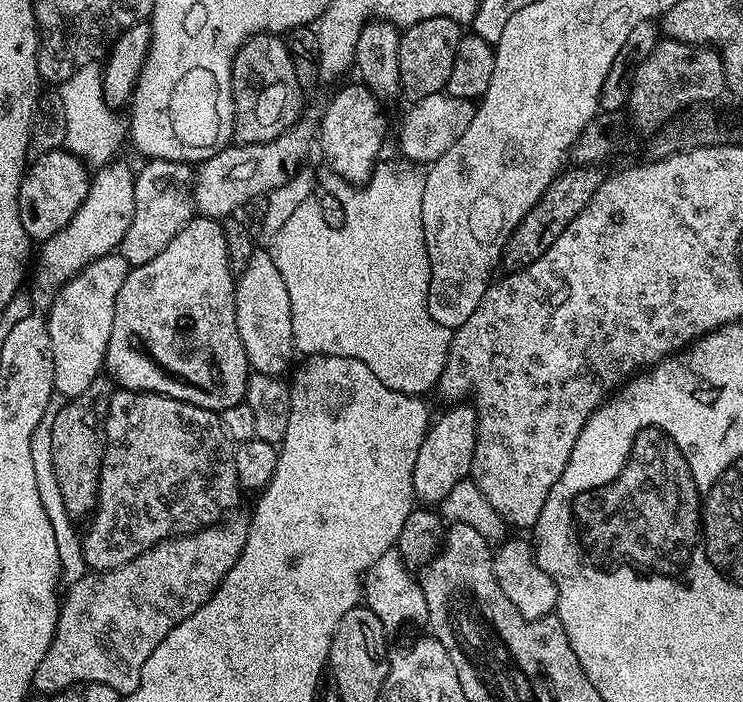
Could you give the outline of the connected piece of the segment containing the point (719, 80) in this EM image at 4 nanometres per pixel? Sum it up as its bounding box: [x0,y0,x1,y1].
[626,39,727,134]

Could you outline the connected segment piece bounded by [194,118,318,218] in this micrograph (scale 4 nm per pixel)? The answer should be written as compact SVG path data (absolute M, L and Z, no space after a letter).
M301 118L288 131L265 144L236 144L226 146L218 154L203 161L194 172L194 208L201 216L228 218L243 204L263 197L295 176L300 164L314 148L318 140L318 124L315 119Z

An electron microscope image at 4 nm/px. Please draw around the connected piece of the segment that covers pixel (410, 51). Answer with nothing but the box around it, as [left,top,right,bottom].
[398,16,462,102]

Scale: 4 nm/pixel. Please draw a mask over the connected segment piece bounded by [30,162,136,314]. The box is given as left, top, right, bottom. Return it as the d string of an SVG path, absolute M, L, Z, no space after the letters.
M113 162L95 169L88 186L88 194L78 208L78 214L74 214L74 218L70 218L70 222L62 230L58 230L58 234L39 245L34 256L34 267L30 272L30 304L40 314L47 313L60 288L66 286L70 278L80 273L91 260L113 255L119 249L122 238L126 238L126 230L130 230L134 214L136 177L133 169L130 170L120 163Z

